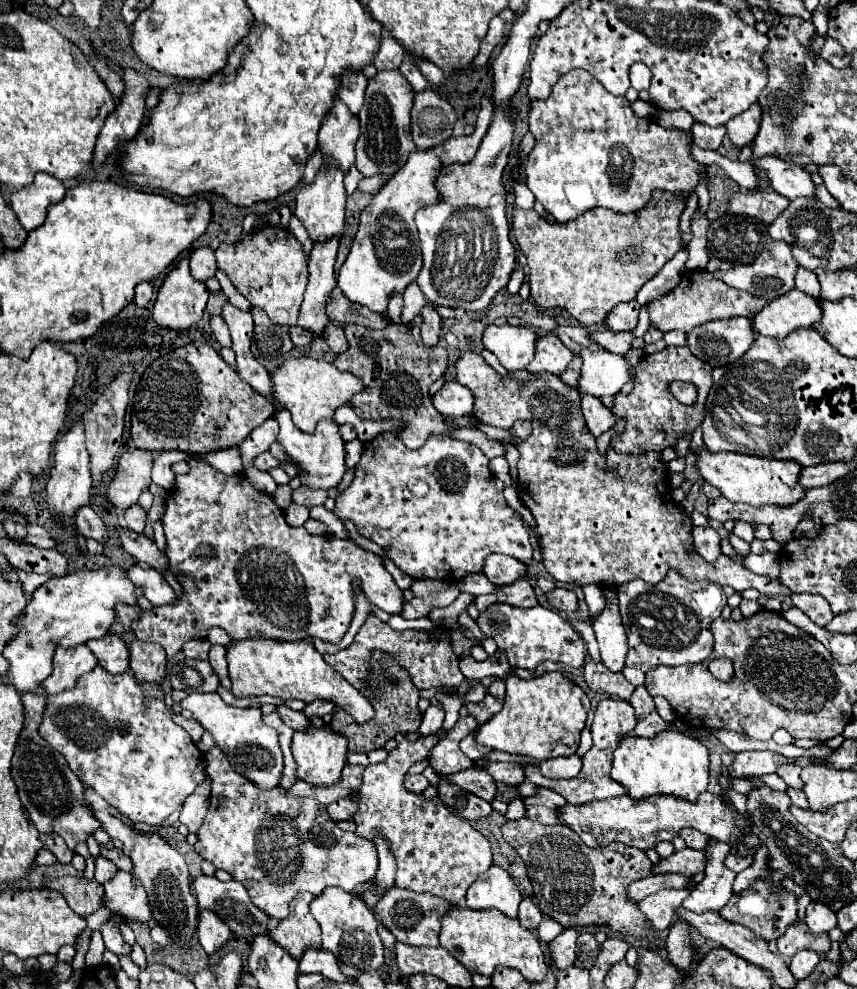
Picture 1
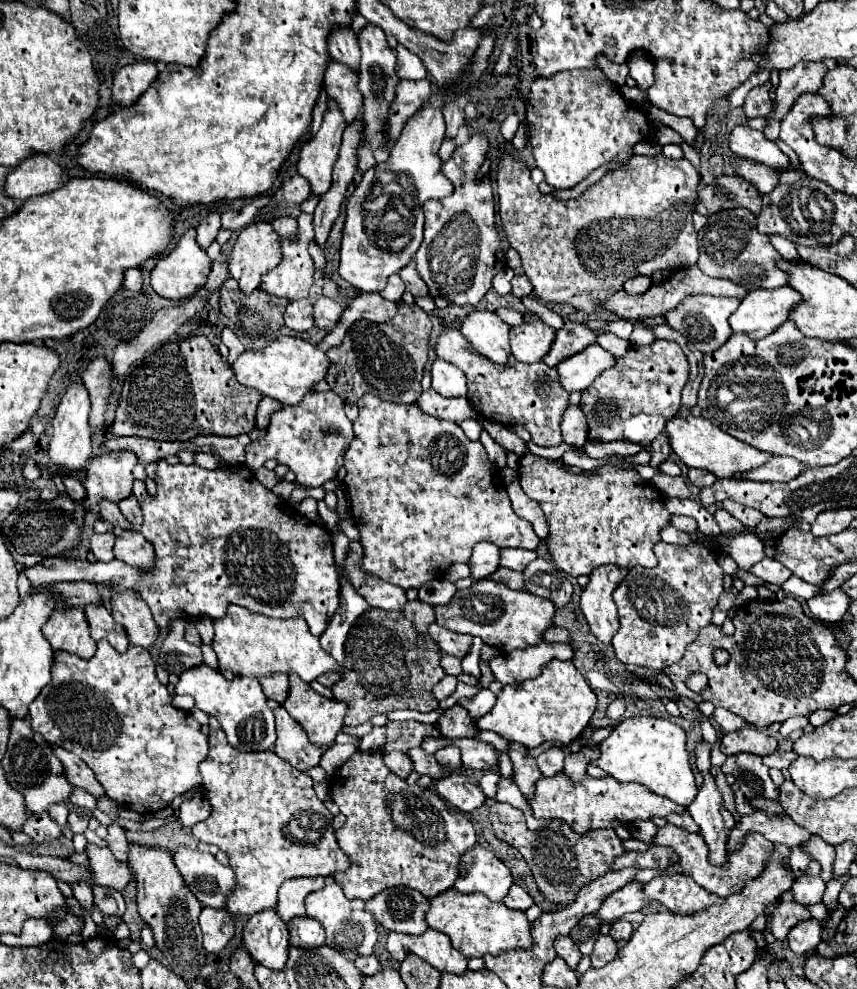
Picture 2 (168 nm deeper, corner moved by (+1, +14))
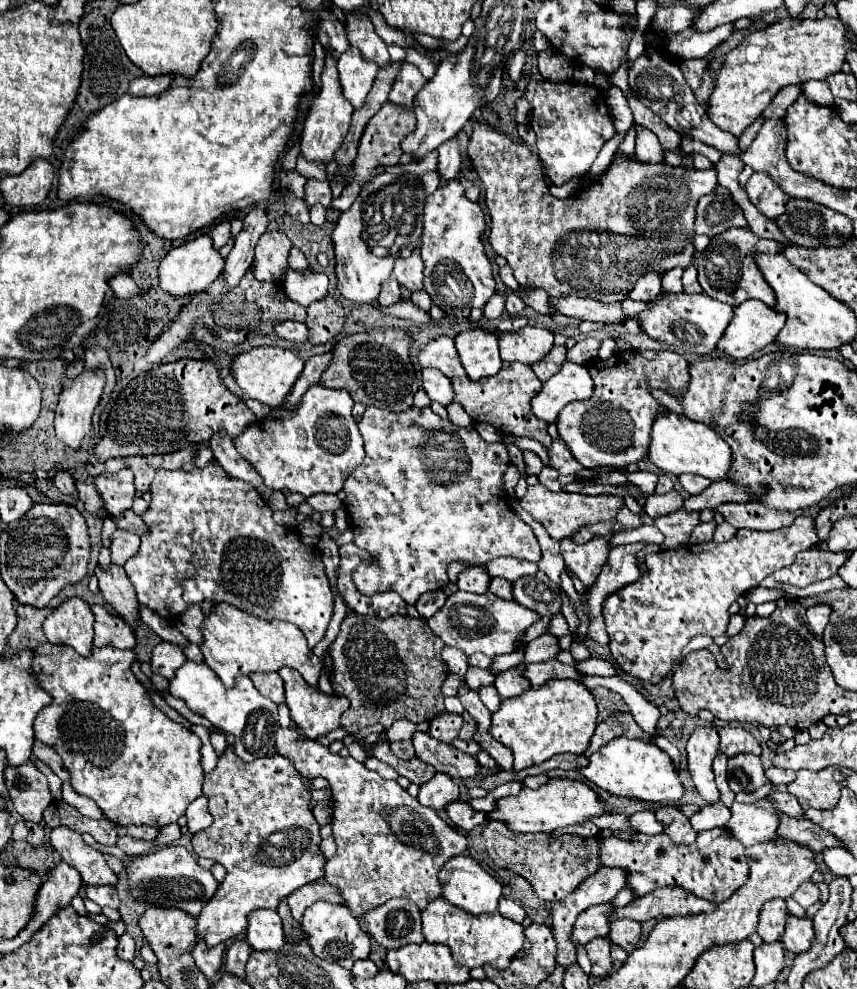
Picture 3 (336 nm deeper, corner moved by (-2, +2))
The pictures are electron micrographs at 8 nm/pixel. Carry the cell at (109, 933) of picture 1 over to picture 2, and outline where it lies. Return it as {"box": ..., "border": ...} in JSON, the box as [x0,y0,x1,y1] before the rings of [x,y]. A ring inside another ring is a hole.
{"box":[94,885,126,917],"border":[[[94,885],[94,903],[100,907],[100,911],[104,915],[118,915],[122,917],[126,911],[126,903],[124,897],[120,895],[120,891],[116,889],[108,889],[108,887],[98,887]]]}

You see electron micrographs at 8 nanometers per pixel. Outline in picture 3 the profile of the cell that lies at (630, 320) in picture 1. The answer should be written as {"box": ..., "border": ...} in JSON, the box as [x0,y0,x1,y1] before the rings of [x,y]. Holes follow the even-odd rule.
{"box":[629,273,661,301],"border":[[[647,273],[637,281],[637,285],[629,293],[629,297],[633,301],[653,301],[659,295],[659,291],[661,291],[661,275]]]}

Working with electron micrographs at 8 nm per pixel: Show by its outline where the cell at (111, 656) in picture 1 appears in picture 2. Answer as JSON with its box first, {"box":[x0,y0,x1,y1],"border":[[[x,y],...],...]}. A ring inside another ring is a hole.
{"box":[84,605,128,653],"border":[[[86,605],[84,607],[88,623],[90,623],[90,633],[92,639],[108,639],[112,647],[120,653],[128,649],[128,635],[120,623],[116,623],[110,615],[110,611],[104,605]]]}

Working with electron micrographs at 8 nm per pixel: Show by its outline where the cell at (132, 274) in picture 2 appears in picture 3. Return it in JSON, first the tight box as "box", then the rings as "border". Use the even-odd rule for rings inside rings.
{"box":[109,275,139,299],"border":[[[117,275],[117,277],[111,279],[109,285],[111,285],[115,297],[119,297],[119,299],[131,299],[131,297],[135,297],[139,293],[139,287],[131,279],[131,275]]]}

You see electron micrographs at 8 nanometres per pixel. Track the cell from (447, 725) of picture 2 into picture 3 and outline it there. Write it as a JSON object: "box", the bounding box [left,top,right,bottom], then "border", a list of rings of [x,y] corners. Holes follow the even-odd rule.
{"box":[429,713,461,743],"border":[[[441,713],[439,717],[431,719],[431,727],[429,727],[429,735],[443,741],[443,743],[451,743],[453,739],[457,739],[459,729],[461,729],[461,715],[455,713]]]}

